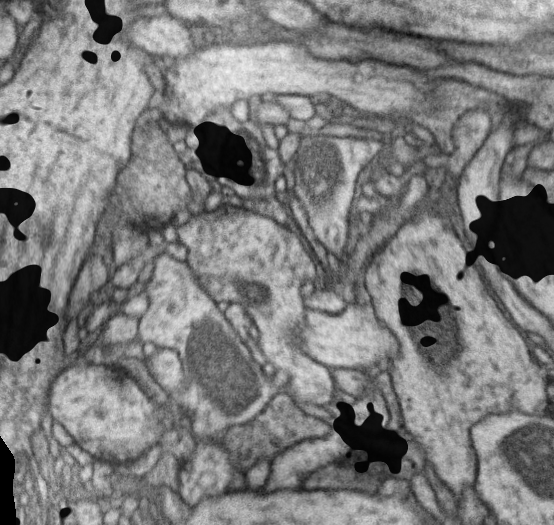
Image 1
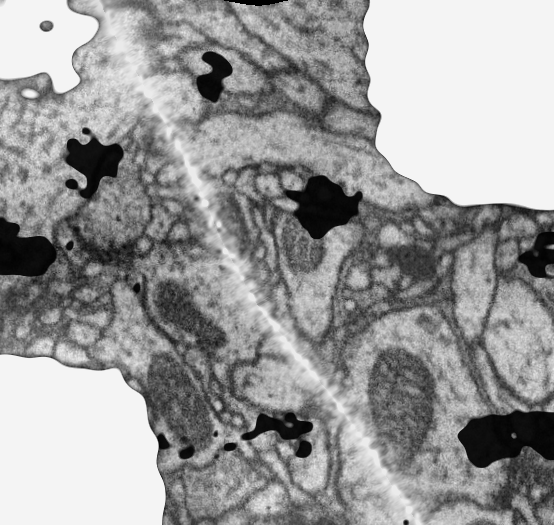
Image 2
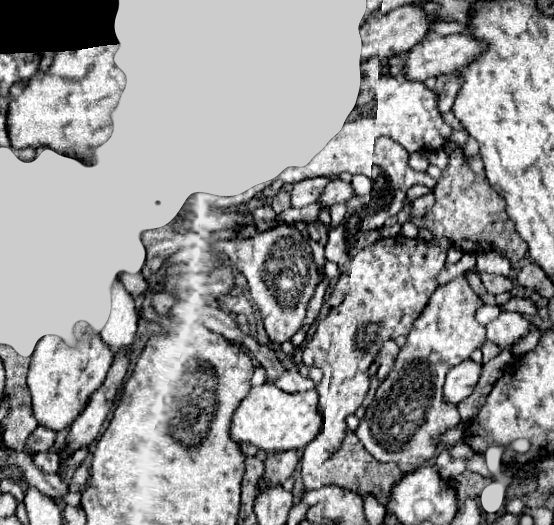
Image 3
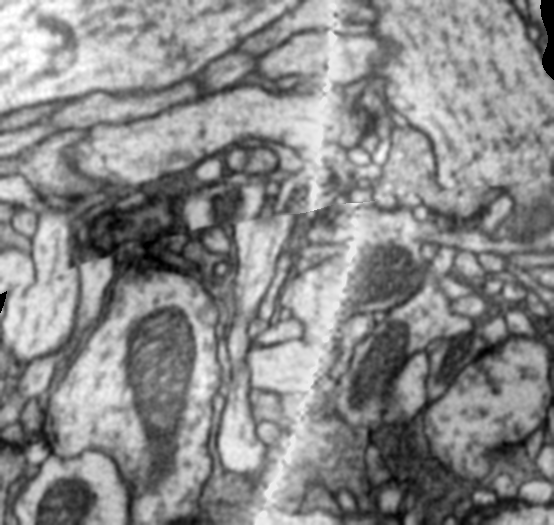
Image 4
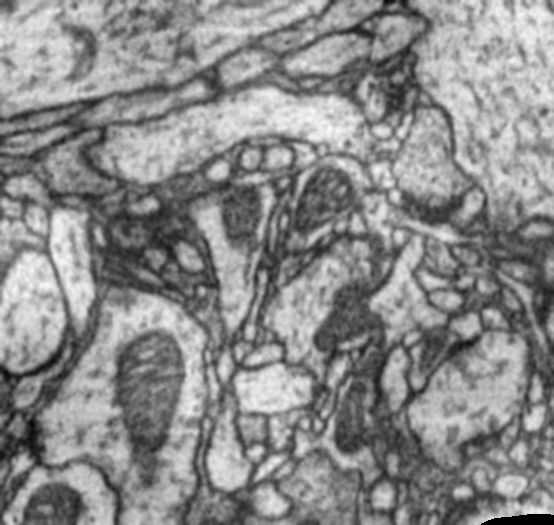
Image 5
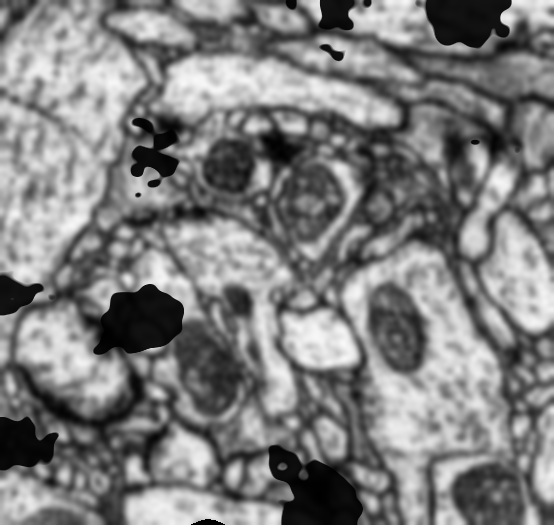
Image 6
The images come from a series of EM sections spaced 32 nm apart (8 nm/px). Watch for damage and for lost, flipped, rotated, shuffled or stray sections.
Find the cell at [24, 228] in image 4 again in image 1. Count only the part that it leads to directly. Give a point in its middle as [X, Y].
[516, 161]

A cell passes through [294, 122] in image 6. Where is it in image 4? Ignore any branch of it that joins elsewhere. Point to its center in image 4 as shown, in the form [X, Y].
[235, 160]

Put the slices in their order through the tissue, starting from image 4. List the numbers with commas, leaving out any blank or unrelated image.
4, 5, 2, 1, 3, 6

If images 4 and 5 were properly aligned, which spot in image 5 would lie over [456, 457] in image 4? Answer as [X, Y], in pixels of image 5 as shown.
[438, 452]

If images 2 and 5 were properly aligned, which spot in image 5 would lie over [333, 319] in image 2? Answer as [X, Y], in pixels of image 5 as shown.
[217, 304]

